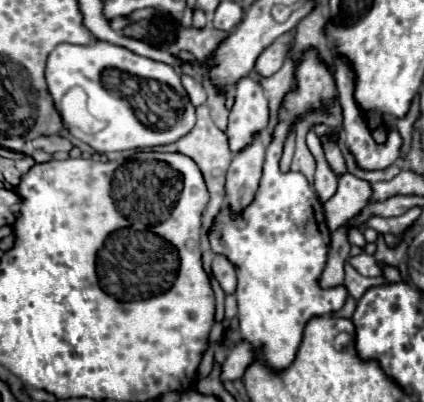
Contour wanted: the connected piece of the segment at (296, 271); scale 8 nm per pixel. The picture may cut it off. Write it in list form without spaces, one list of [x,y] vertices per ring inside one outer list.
[[[309,50],[305,54],[303,62],[295,68],[295,78],[297,78],[297,88],[291,94],[287,94],[287,98],[283,102],[281,122],[275,128],[271,144],[267,146],[267,156],[265,156],[259,190],[257,190],[253,202],[241,212],[235,212],[225,204],[219,210],[215,222],[209,230],[211,250],[227,256],[231,260],[231,264],[237,270],[237,280],[239,280],[237,288],[235,288],[235,296],[237,296],[237,304],[239,304],[237,316],[239,316],[239,322],[241,322],[239,324],[239,336],[241,338],[235,342],[235,346],[227,354],[227,360],[221,364],[221,380],[233,382],[233,380],[241,378],[245,368],[257,356],[261,356],[261,360],[273,370],[287,368],[297,354],[305,324],[313,316],[325,316],[325,314],[337,312],[347,300],[347,288],[345,286],[333,286],[333,288],[321,288],[319,286],[319,278],[321,278],[323,268],[327,264],[331,232],[327,228],[327,222],[325,222],[325,216],[323,216],[323,206],[321,206],[315,190],[311,188],[311,184],[307,182],[307,178],[301,172],[285,172],[283,174],[279,168],[283,140],[285,140],[291,124],[295,122],[295,118],[299,114],[307,112],[309,108],[319,108],[319,106],[331,104],[331,100],[337,96],[335,80],[329,74],[327,66],[323,62],[319,62],[315,50]]]

